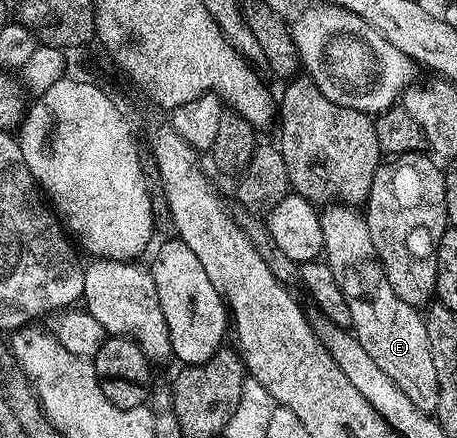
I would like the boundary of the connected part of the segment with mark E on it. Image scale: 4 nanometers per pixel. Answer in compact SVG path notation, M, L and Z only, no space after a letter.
M331 203L319 214L319 222L323 228L323 253L329 268L333 271L333 279L341 287L345 295L345 303L349 303L351 316L350 328L353 330L361 346L369 353L370 358L381 367L385 374L397 385L405 396L421 411L434 414L439 408L439 384L437 383L437 367L433 359L433 351L429 343L429 335L425 331L423 313L405 299L397 295L389 285L384 265L379 261L373 247L373 239L369 239L369 227L366 216L356 206L342 203Z

